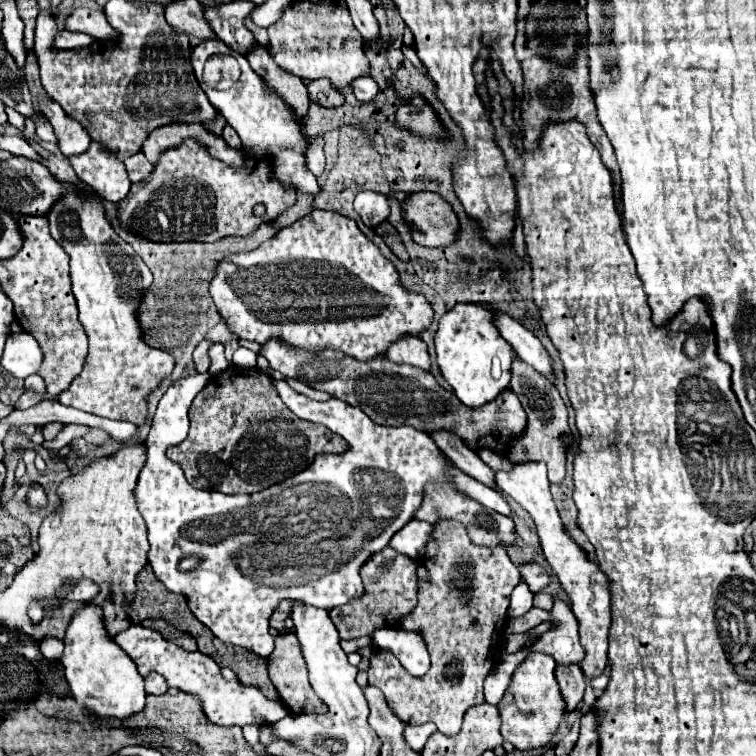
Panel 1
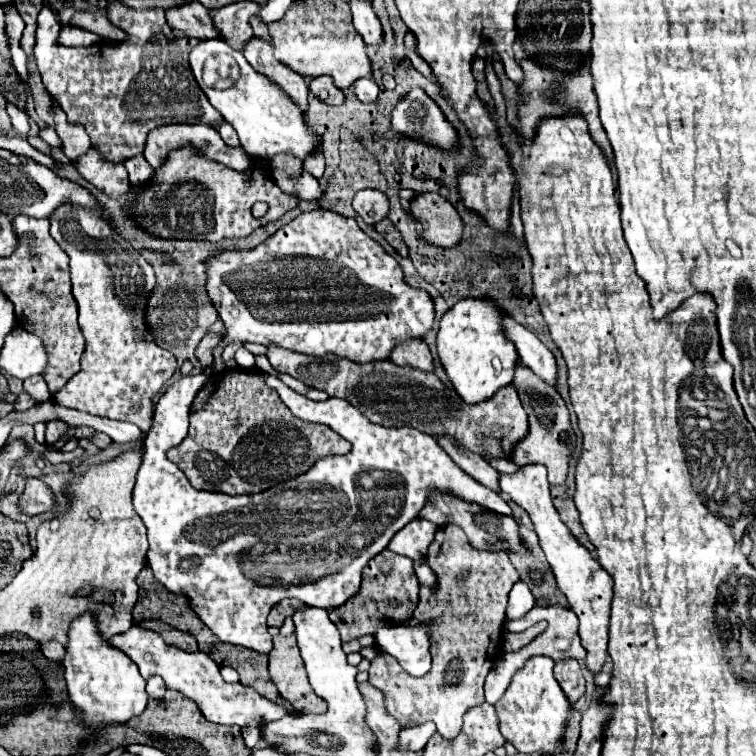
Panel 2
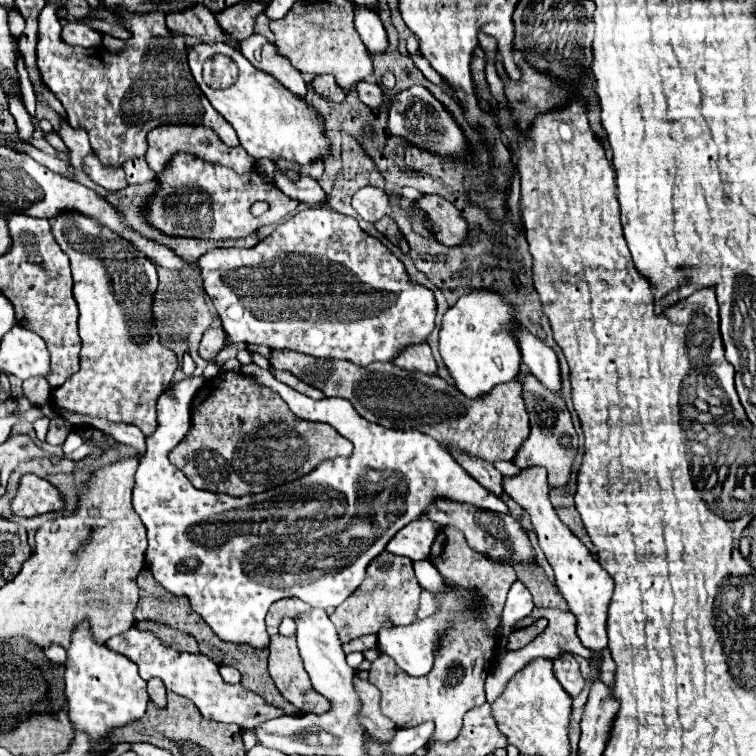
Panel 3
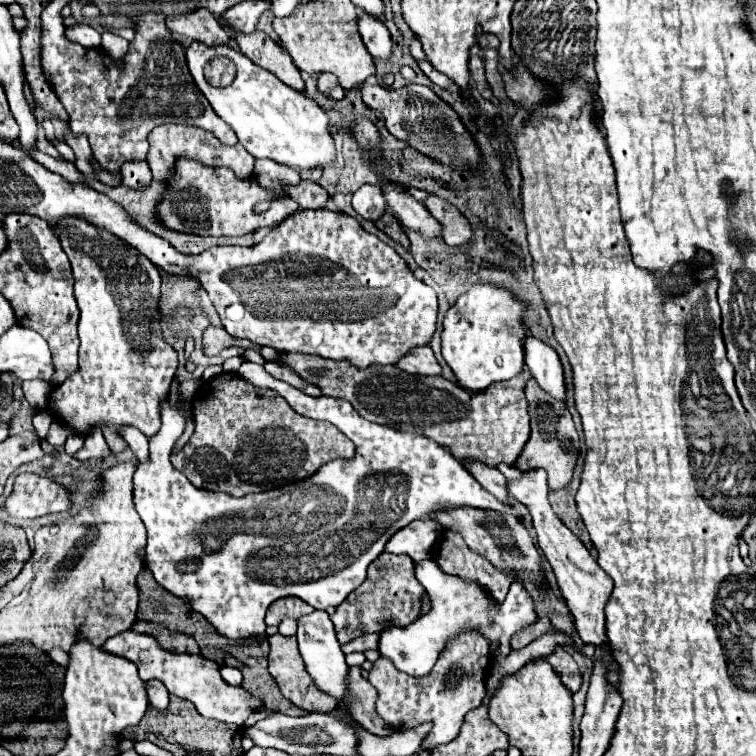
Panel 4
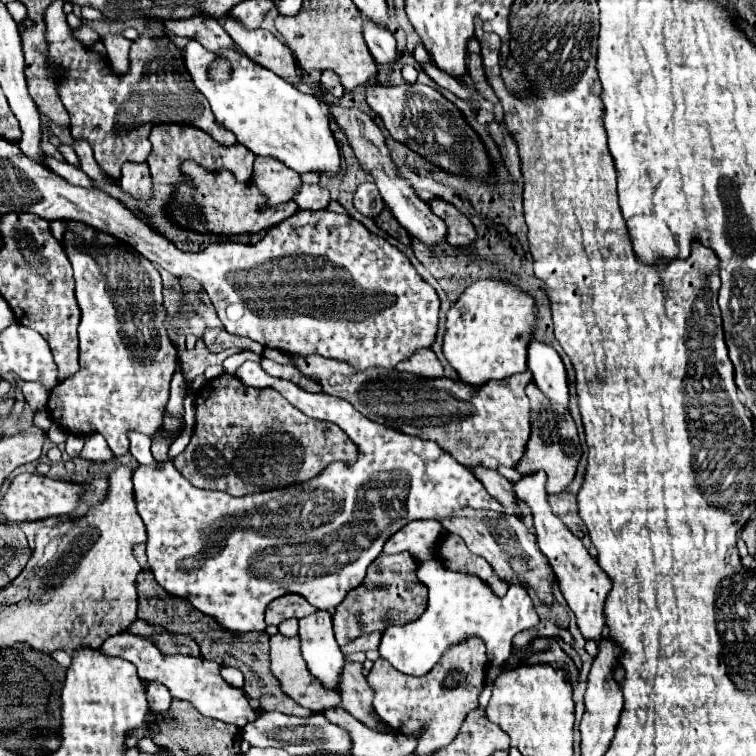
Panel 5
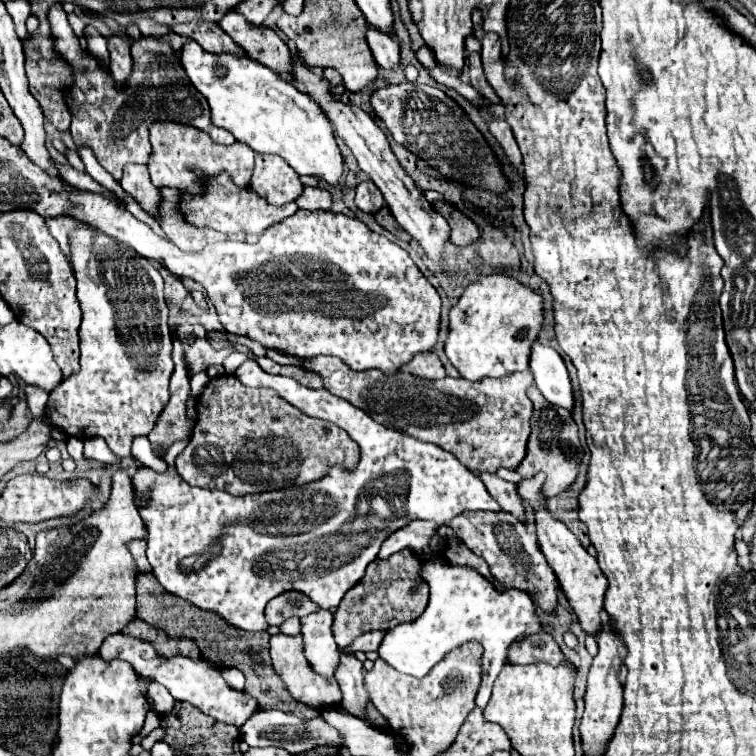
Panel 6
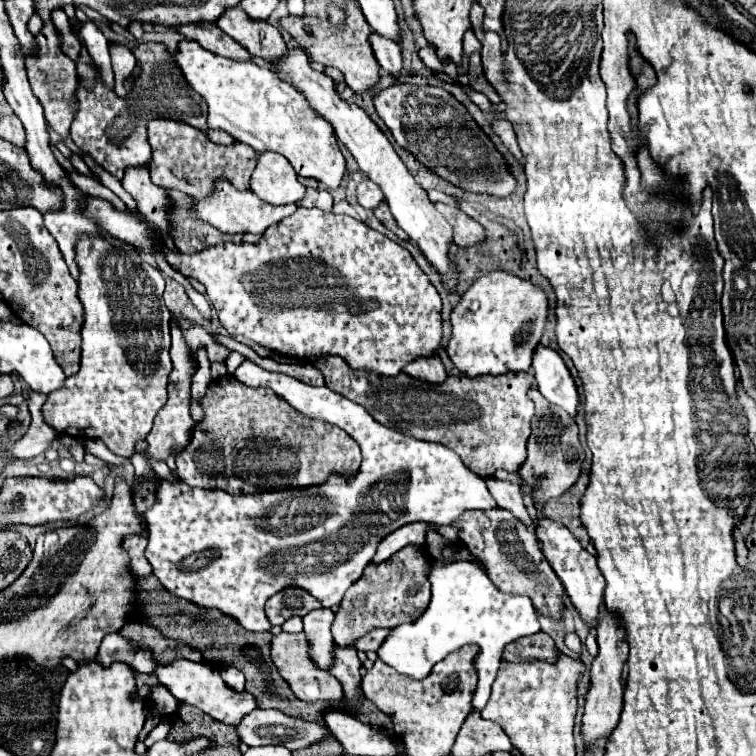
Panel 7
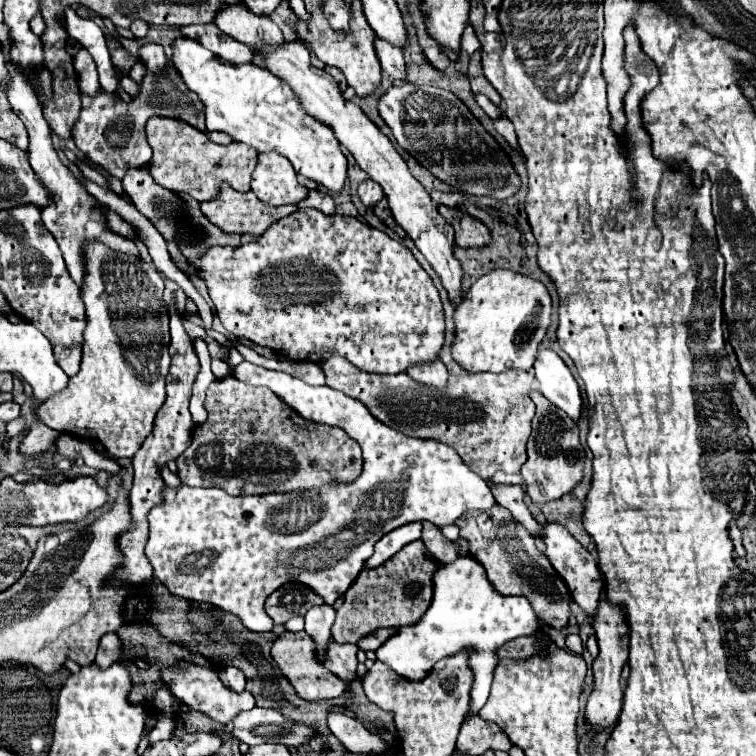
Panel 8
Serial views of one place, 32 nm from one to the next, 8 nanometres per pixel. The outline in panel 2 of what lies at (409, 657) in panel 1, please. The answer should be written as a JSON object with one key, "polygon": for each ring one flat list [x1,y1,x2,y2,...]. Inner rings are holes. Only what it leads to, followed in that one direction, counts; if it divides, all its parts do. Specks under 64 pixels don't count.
{"polygon":[[384,626,374,634,374,640,376,648,392,654,408,674,424,676,432,664,428,632,428,626]]}

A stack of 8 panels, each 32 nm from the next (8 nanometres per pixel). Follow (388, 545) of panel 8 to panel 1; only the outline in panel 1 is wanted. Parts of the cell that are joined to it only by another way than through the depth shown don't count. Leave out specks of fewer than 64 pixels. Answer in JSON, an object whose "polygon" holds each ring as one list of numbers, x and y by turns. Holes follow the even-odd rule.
{"polygon":[[410,520,404,528,400,528,400,532,396,532,396,536,390,540,390,546,396,548,398,552,418,560,420,556,424,556,424,544,430,538,430,528,432,528,432,524,428,524,428,522]]}

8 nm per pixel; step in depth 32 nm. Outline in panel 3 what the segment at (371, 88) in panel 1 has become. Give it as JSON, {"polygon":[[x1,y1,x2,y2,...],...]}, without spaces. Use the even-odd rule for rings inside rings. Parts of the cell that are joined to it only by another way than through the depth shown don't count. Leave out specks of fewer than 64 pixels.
{"polygon":[[360,80,360,84,356,84,356,92,358,92,358,98,370,108,378,108,382,104,382,90,374,82]]}

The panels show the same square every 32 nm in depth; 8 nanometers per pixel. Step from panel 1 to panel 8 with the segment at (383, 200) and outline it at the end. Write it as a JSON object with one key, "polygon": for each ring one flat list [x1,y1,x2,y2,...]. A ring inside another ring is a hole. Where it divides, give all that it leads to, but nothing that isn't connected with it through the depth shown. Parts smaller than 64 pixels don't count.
{"polygon":[[364,180,360,182,358,186,358,196,360,196,360,202,366,206,366,208,372,208,376,206,382,198,384,198,384,192,380,190,380,184,376,184,374,180]]}

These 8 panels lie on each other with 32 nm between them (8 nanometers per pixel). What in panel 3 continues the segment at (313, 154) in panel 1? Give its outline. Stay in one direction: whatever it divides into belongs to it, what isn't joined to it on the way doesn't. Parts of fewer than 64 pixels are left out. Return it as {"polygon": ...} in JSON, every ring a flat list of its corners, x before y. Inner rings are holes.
{"polygon":[[322,160,310,162,310,164,306,164,306,166,300,168,300,174,302,174,302,176,312,176,312,178,316,178,316,180,322,176,322,172,324,172,324,162,322,162]]}

